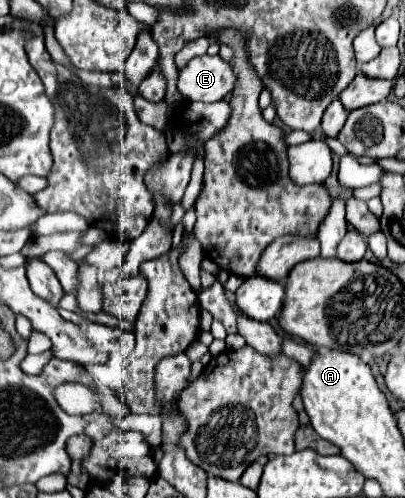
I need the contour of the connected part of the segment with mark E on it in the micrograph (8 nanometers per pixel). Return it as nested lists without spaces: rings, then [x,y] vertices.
[[[197,56],[179,70],[177,88],[185,102],[217,102],[235,86],[233,66],[221,56]]]

